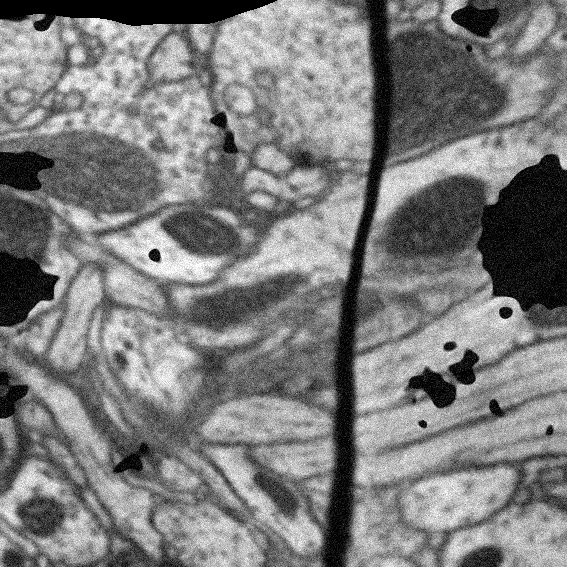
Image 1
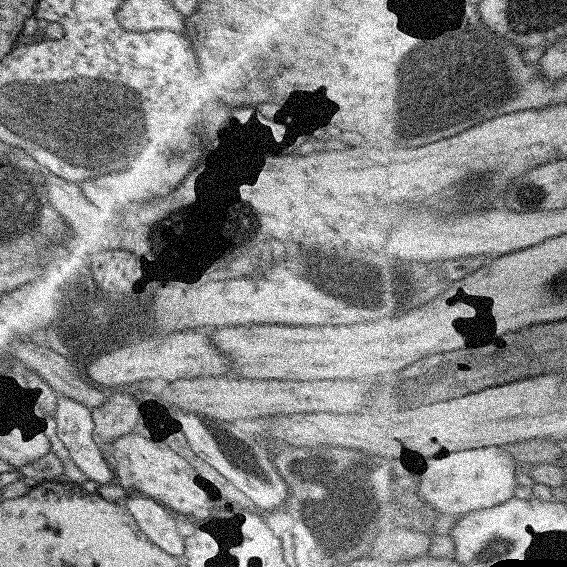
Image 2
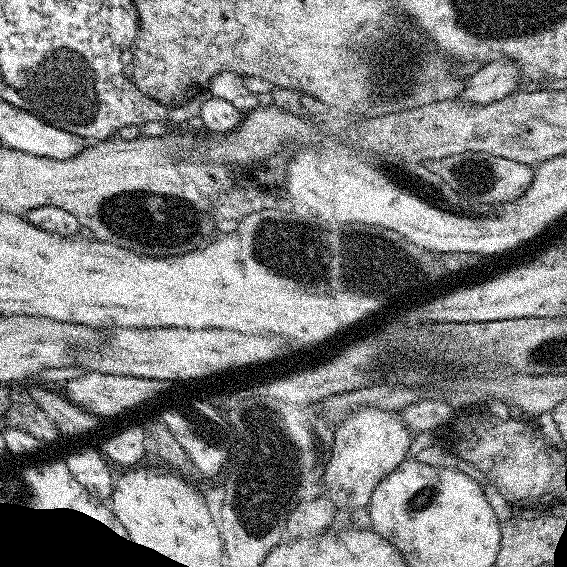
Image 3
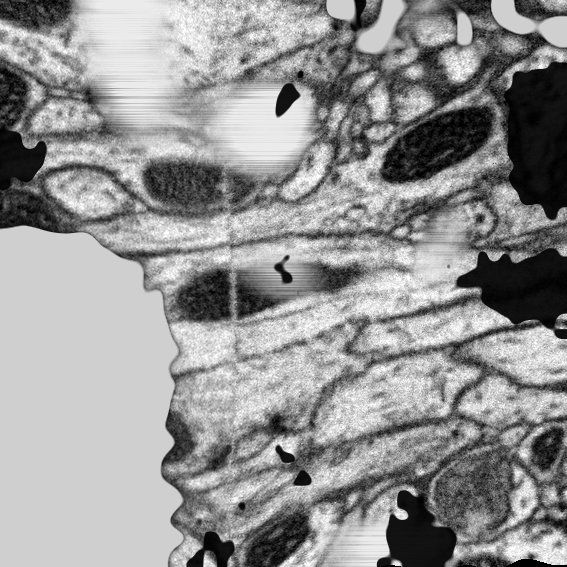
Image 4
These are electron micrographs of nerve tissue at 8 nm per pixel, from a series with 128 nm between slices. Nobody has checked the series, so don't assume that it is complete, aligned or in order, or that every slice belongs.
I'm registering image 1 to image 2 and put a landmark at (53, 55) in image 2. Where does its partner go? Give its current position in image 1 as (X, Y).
(64, 120)

